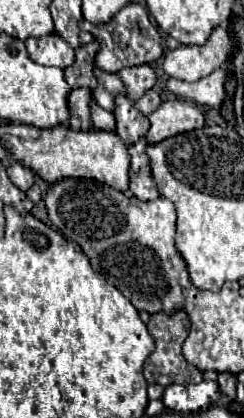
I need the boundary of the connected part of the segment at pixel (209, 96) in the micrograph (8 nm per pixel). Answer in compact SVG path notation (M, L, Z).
M217 69L217 71L213 71L211 75L207 75L207 77L199 79L199 81L195 81L195 83L187 83L187 81L179 81L179 79L169 79L169 81L167 81L167 89L169 89L171 93L175 93L177 97L189 99L189 101L193 101L193 103L197 103L197 105L219 107L226 96L223 83L225 83L225 73L223 73L221 69Z

